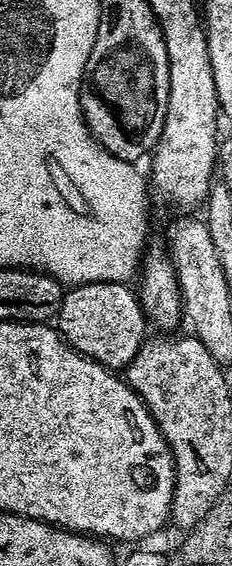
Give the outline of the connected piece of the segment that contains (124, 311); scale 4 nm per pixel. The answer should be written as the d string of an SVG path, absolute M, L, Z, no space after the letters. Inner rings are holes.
M100 281L72 286L66 292L55 318L56 328L65 342L84 357L98 361L105 368L124 370L135 359L147 336L147 318L140 296L120 281Z

